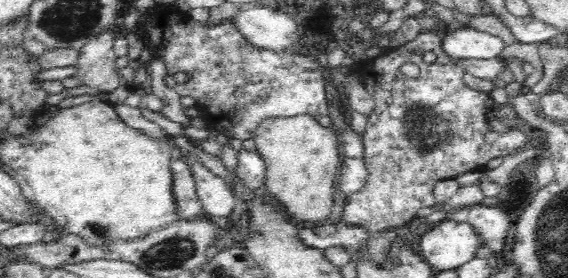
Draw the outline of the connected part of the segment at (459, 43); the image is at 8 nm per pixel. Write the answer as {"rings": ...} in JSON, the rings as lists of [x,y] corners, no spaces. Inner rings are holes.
{"rings":[[[459,25],[442,34],[442,49],[452,59],[496,59],[505,47],[500,37]]]}

